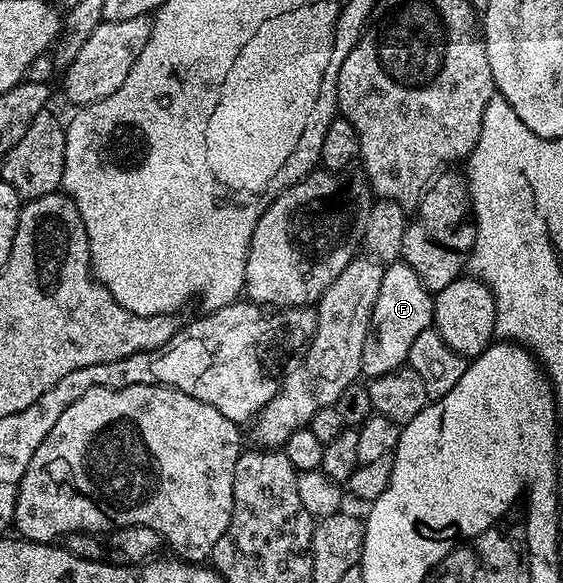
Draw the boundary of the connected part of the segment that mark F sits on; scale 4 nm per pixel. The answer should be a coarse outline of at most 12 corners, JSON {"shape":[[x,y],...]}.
{"shape":[[406,261],[380,279],[362,377],[403,368],[434,299]]}

